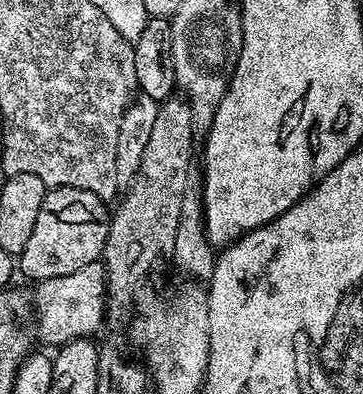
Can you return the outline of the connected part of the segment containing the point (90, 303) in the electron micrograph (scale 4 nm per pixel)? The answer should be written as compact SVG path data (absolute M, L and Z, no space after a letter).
M100 262L85 265L83 269L74 274L63 277L42 279L36 284L35 291L35 315L37 311L37 331L45 343L51 343L54 347L60 347L72 340L90 338L95 335L107 317L107 284L105 281L105 268Z

